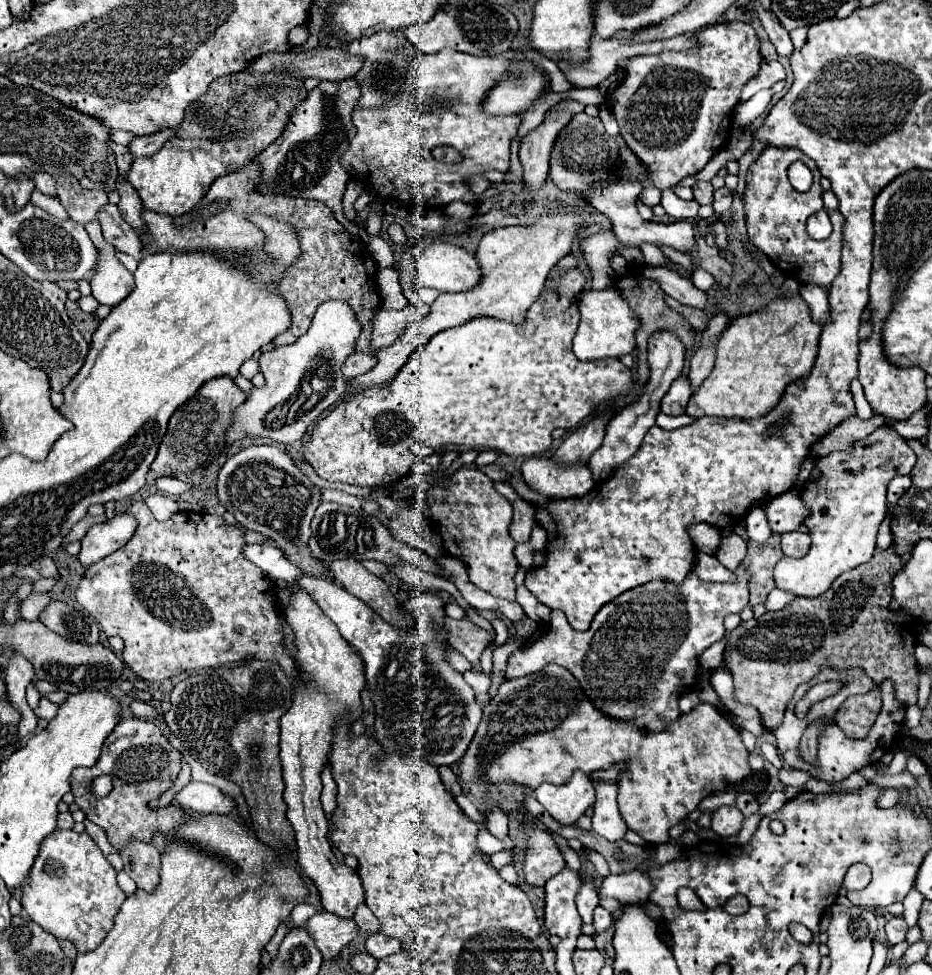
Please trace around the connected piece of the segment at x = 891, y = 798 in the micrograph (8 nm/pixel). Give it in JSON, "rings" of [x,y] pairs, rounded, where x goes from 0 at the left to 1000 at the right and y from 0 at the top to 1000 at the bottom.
{"rings":[[[946,810],[946,814],[944,814],[944,818],[942,818],[942,827],[944,829],[957,829],[957,827],[961,827],[966,823],[966,814],[964,814],[964,810]]]}

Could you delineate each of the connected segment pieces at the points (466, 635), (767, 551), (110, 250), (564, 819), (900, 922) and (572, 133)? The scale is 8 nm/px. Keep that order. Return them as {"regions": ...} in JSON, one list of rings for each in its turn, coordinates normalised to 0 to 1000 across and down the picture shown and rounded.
{"regions":[[[[479,634],[479,642],[483,646],[483,663],[506,679],[509,689],[517,689],[515,671],[528,658],[528,650],[502,636]]],[[[828,548],[822,556],[803,556],[803,568],[796,578],[803,583],[805,595],[805,622],[822,617],[822,611],[830,605],[828,585],[833,576],[839,572],[837,564],[837,548]]],[[[109,242],[103,244],[101,252],[107,256],[107,271],[97,287],[99,304],[105,312],[127,314],[144,297],[144,283],[127,269],[122,252],[118,252]]],[[[618,790],[614,798],[603,804],[582,804],[573,810],[575,821],[601,845],[616,845],[639,821],[637,804],[631,794]]],[[[957,942],[951,948],[951,960],[953,960],[953,966],[957,970],[964,968],[964,966],[970,966],[972,964],[972,956],[974,956],[974,948],[970,946],[970,942]]],[[[618,117],[609,129],[599,137],[590,162],[590,185],[601,195],[616,197],[622,205],[637,211],[642,217],[655,224],[659,230],[659,240],[676,252],[685,252],[689,246],[700,250],[715,250],[730,258],[747,256],[747,238],[745,232],[738,228],[723,228],[723,230],[704,230],[691,228],[691,224],[682,215],[682,205],[689,195],[687,189],[665,183],[659,172],[665,168],[663,162],[665,146],[648,135],[648,129],[642,119],[633,121],[631,117]]]]}

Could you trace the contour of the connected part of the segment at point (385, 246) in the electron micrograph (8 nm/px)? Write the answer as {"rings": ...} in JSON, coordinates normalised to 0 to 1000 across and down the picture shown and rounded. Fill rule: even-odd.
{"rings":[[[397,242],[395,256],[397,256],[397,261],[399,261],[399,265],[401,265],[401,269],[406,271],[408,277],[423,271],[423,258],[421,258],[418,250],[416,250],[412,244],[408,244],[408,242]]]}

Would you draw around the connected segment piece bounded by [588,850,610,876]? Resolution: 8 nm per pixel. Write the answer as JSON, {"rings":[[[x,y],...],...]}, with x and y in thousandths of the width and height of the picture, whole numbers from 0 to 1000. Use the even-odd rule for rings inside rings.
{"rings":[[[631,874],[631,882],[639,888],[639,894],[642,894],[642,898],[652,898],[655,896],[655,892],[652,892],[652,886],[650,886],[650,882],[642,876],[642,874]]]}

